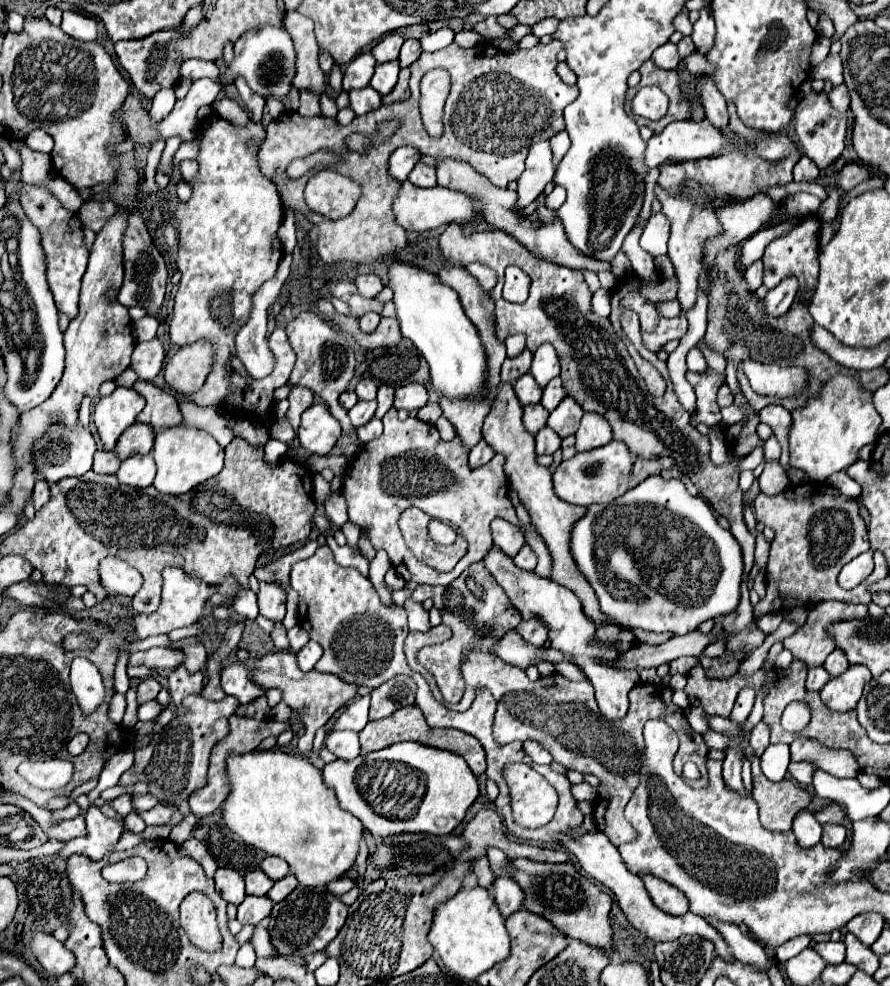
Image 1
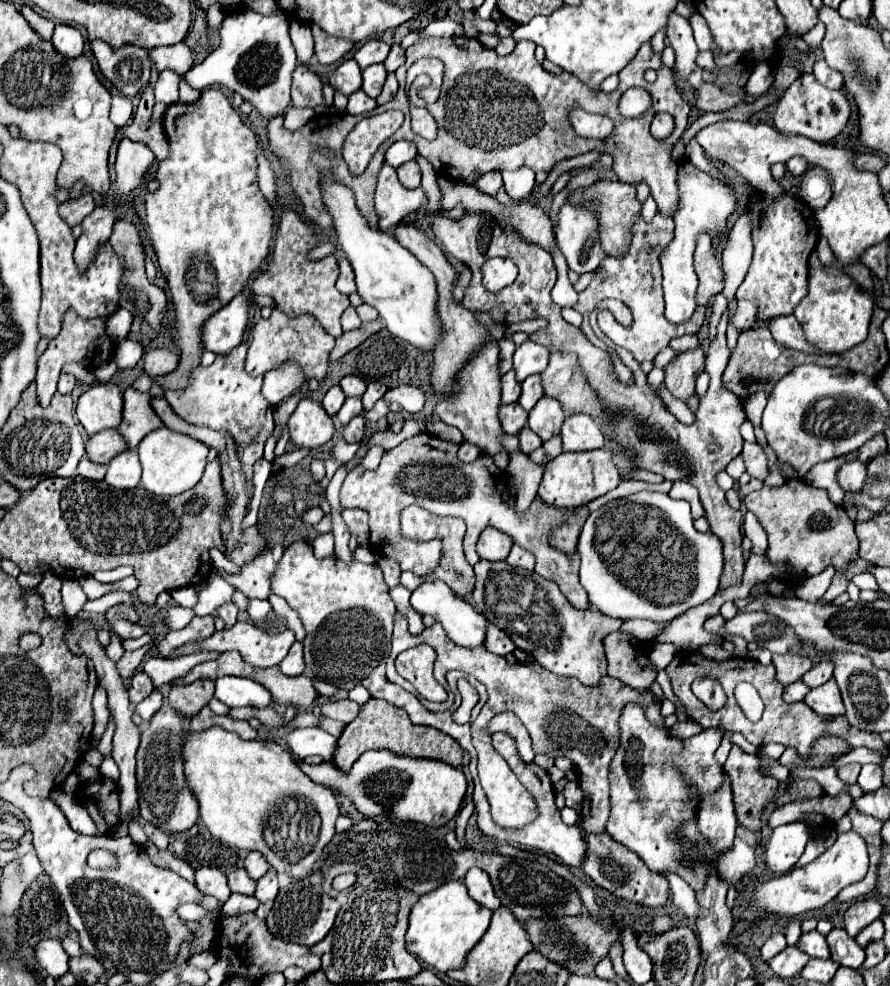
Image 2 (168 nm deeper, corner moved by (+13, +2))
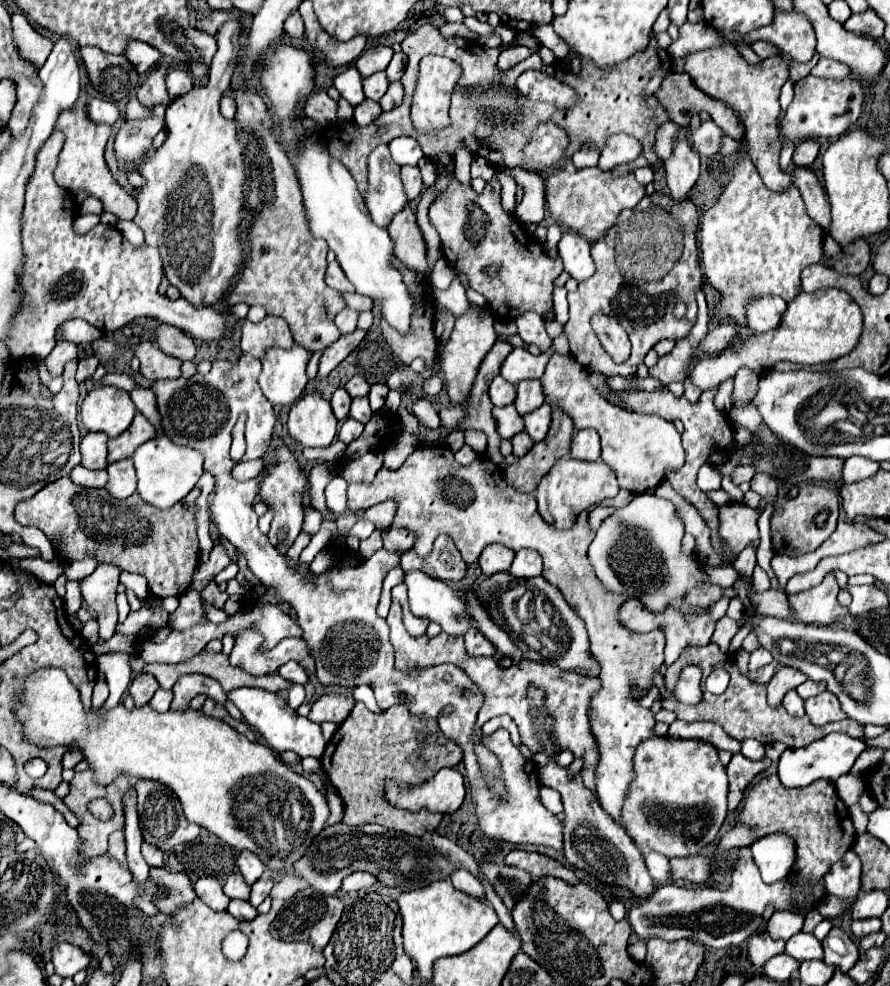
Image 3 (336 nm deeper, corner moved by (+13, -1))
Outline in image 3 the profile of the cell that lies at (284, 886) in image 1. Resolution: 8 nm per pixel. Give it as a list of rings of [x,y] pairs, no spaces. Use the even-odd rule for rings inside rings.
[[[257,880],[253,886],[251,886],[251,898],[249,898],[249,904],[251,906],[259,906],[271,892],[273,888],[273,880]]]

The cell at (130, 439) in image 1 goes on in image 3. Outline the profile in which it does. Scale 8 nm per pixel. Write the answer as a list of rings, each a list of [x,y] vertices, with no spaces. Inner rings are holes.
[[[89,432],[81,440],[81,464],[89,470],[103,470],[107,468],[107,436],[103,432]]]

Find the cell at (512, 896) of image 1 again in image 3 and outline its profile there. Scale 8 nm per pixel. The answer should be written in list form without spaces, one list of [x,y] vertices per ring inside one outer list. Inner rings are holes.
[[[459,868],[459,870],[455,870],[455,872],[451,874],[451,884],[453,884],[457,890],[461,890],[461,892],[467,892],[467,894],[471,894],[471,896],[481,896],[481,898],[485,898],[485,896],[483,896],[483,884],[481,884],[471,872],[467,872],[467,870],[463,870],[463,868]]]

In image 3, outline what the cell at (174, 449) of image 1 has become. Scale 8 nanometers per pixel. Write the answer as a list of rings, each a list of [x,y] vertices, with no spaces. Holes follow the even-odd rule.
[[[159,436],[141,444],[133,454],[133,464],[139,480],[139,486],[137,486],[139,496],[147,504],[159,510],[167,510],[173,504],[177,504],[181,498],[185,498],[197,484],[199,476],[203,474],[203,454],[199,450],[179,446],[171,442],[167,436]]]

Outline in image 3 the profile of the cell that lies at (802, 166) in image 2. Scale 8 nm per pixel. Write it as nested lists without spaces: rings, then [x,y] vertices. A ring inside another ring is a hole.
[[[803,140],[797,148],[795,148],[795,154],[793,154],[793,164],[795,166],[811,166],[813,160],[817,158],[817,152],[819,152],[819,144],[817,140]]]

